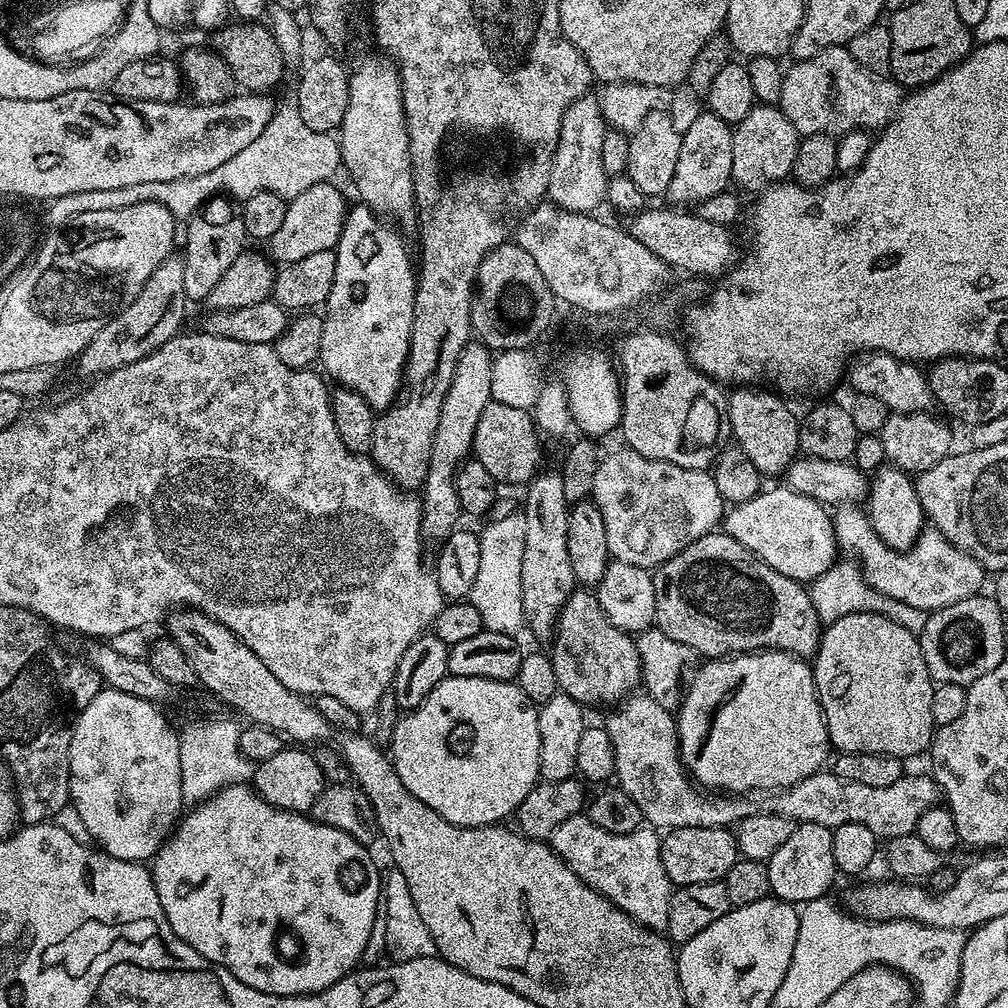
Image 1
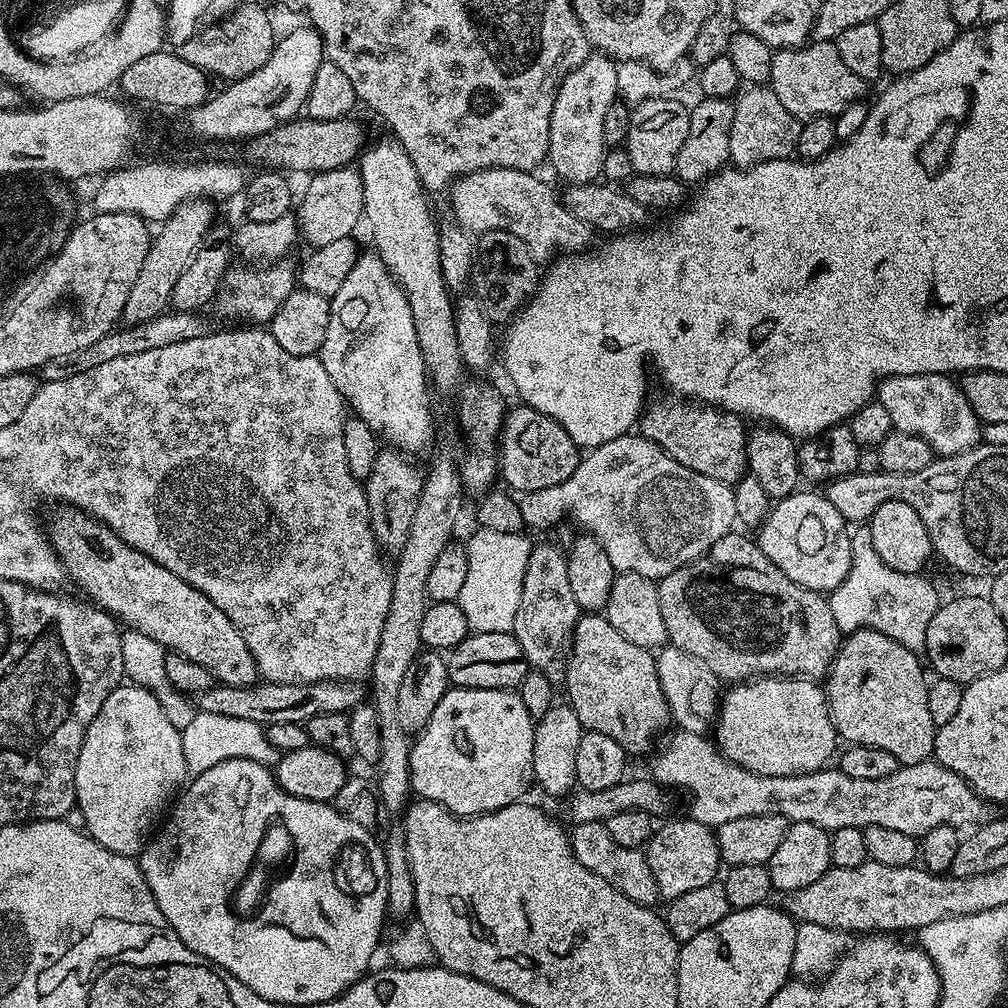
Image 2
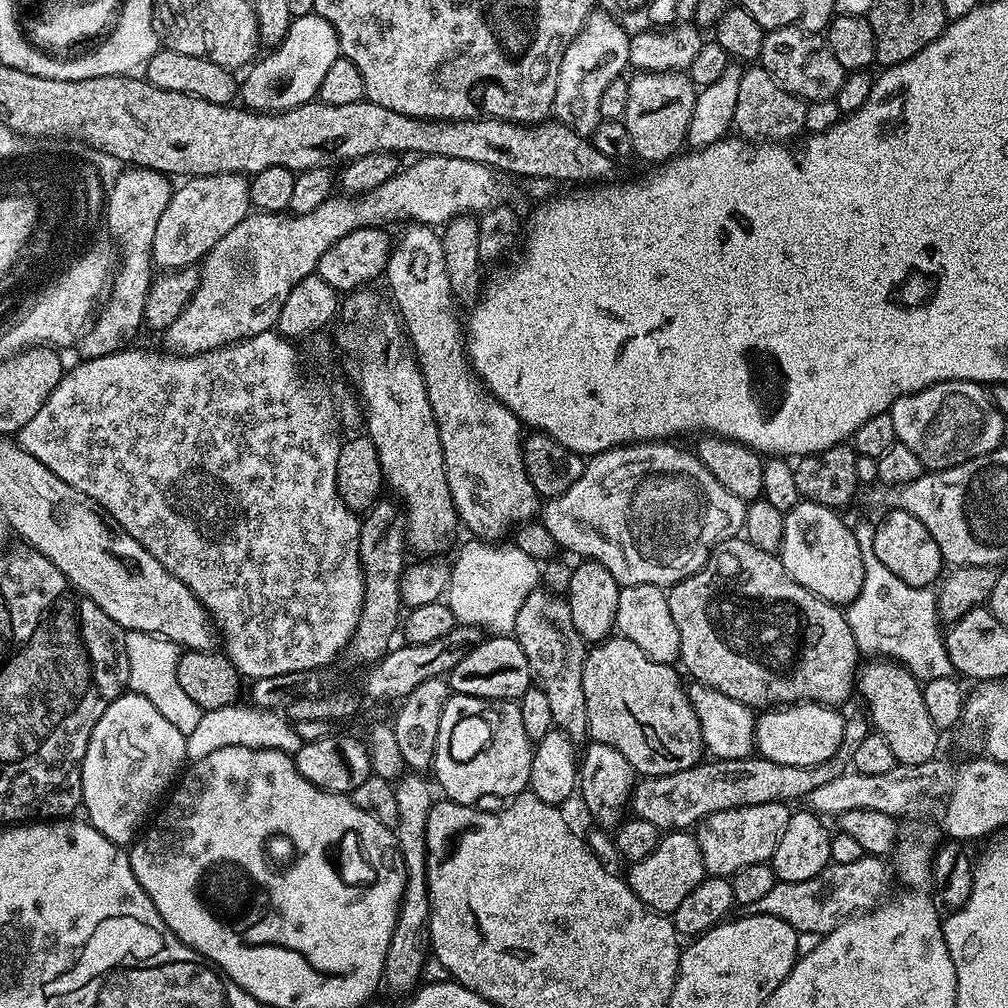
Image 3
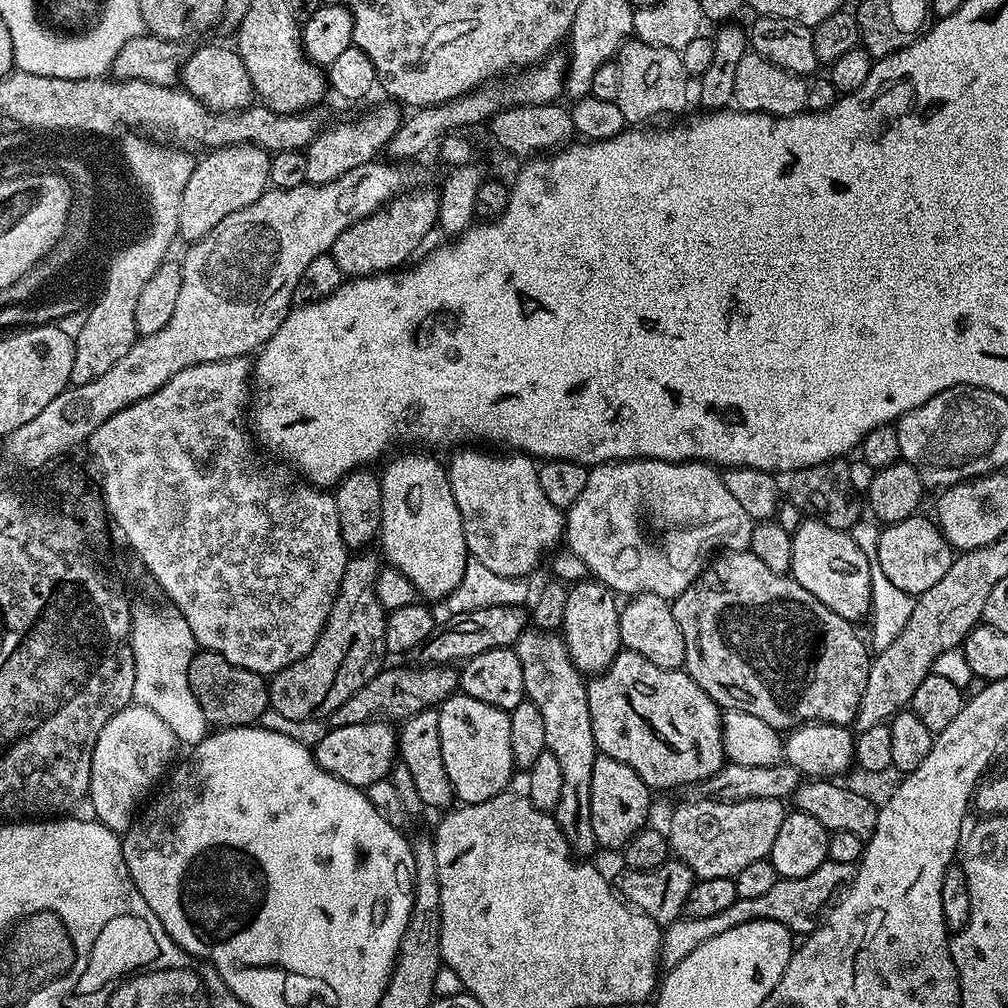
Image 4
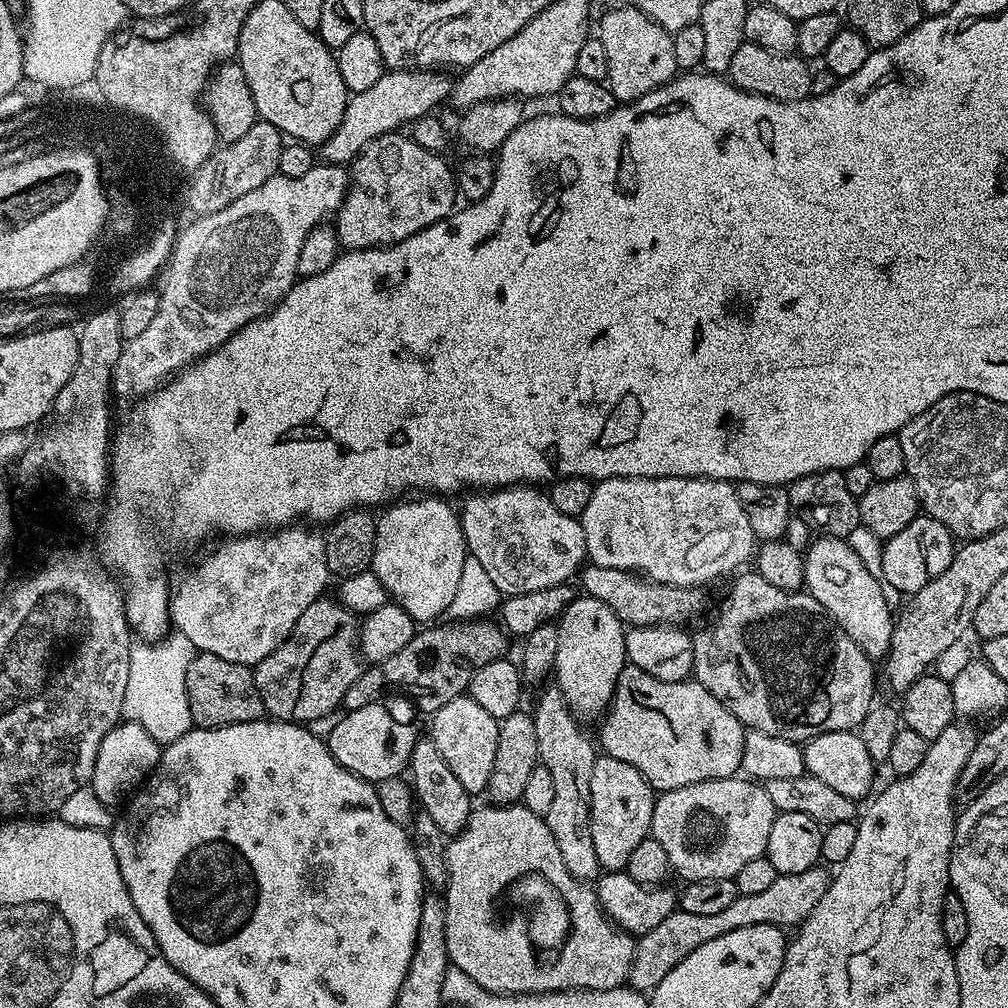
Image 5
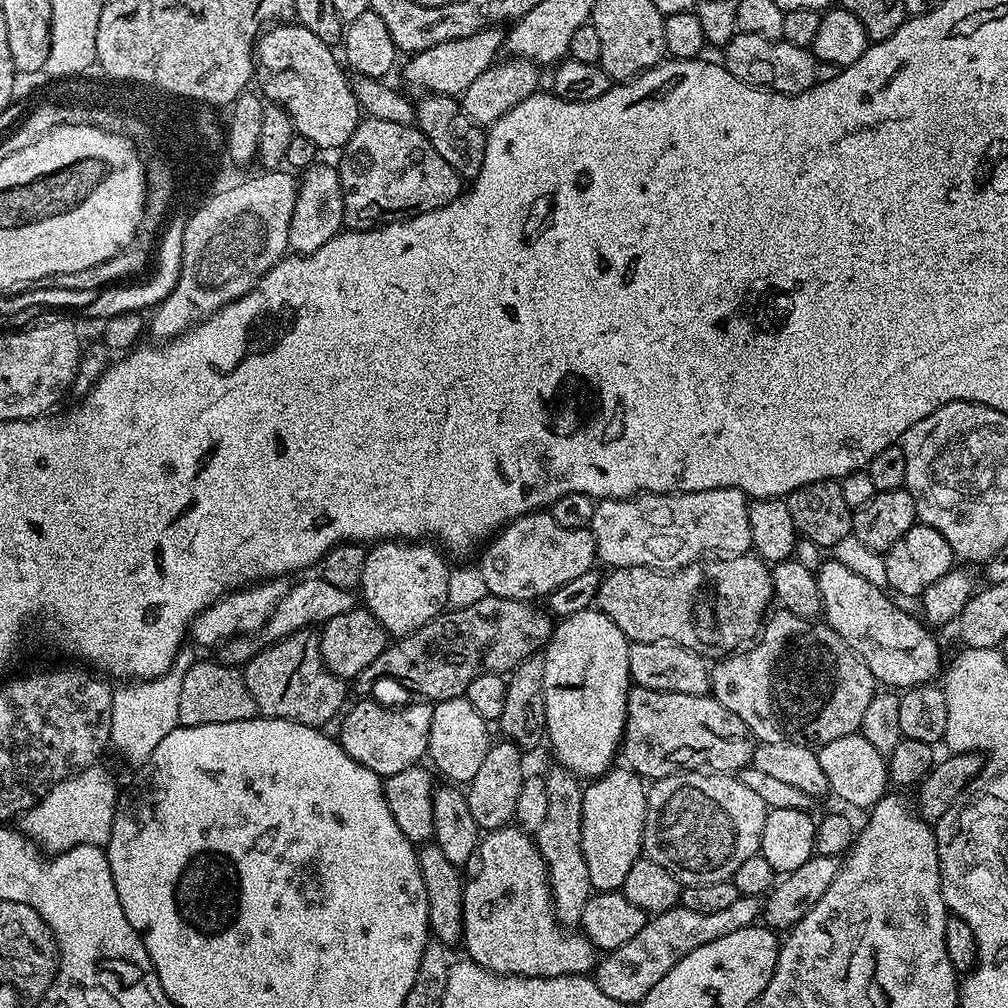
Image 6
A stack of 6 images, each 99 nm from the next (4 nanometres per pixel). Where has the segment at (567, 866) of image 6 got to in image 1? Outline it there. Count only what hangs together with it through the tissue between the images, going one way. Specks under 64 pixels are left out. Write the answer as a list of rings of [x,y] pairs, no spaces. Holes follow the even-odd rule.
[[[541,470],[528,481],[528,497],[522,500],[522,514],[526,518],[526,550],[522,550],[522,610],[525,625],[532,624],[536,636],[551,637],[556,619],[571,592],[577,591],[570,553],[566,550],[569,497],[562,492],[559,471]]]

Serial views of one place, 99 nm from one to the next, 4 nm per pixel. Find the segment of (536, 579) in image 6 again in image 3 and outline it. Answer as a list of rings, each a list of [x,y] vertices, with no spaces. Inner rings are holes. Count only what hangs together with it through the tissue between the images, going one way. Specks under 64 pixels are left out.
[[[415,222],[407,227],[400,237],[395,237],[388,256],[388,288],[396,299],[395,311],[410,337],[410,347],[424,375],[430,406],[436,411],[438,438],[442,438],[442,458],[446,462],[446,482],[450,486],[450,498],[456,507],[459,523],[463,527],[465,524],[477,540],[500,542],[507,537],[504,536],[507,532],[509,535],[513,531],[515,525],[531,521],[535,517],[532,515],[535,512],[537,515],[542,508],[541,497],[537,496],[524,469],[522,425],[501,400],[495,400],[492,393],[482,387],[472,371],[461,321],[459,324],[452,313],[454,297],[450,290],[450,278],[446,274],[446,254],[442,254],[440,232],[435,227]]]

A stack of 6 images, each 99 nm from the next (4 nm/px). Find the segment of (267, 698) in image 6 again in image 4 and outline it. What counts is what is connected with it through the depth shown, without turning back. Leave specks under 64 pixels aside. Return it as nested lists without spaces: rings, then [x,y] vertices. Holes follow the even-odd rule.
[[[364,550],[349,555],[332,612],[315,646],[298,658],[298,662],[286,666],[268,680],[270,708],[283,717],[326,718],[338,710],[354,690],[362,690],[362,686],[382,670],[380,655],[386,652],[384,632],[388,628],[388,617],[376,597],[376,576],[380,573],[382,560],[373,552]]]

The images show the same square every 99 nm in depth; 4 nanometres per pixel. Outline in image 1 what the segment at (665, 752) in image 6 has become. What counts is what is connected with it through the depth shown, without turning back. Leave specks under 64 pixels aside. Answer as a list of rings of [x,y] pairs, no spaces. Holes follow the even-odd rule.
[[[577,590],[568,595],[556,619],[550,643],[558,689],[577,700],[581,706],[615,706],[641,687],[640,659],[633,637],[604,617],[602,606],[591,591]]]

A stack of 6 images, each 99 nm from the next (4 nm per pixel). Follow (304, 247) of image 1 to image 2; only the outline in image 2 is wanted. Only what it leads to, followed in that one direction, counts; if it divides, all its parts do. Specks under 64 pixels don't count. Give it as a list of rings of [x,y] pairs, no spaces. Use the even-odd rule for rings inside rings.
[[[352,166],[315,173],[298,202],[296,215],[301,237],[310,242],[311,247],[321,248],[340,238],[352,236],[364,213],[364,199],[361,192],[361,176]]]

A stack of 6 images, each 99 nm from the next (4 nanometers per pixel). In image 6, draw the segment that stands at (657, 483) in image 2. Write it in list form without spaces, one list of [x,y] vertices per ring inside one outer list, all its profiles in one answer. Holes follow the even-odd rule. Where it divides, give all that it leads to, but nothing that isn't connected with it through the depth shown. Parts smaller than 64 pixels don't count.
[[[737,488],[666,494],[642,492],[638,496],[627,496],[625,500],[601,500],[594,510],[591,527],[596,555],[599,563],[608,564],[609,569],[643,566],[661,572],[675,572],[678,568],[685,568],[687,564],[705,559],[709,554],[747,553],[752,547],[749,503],[749,497]]]

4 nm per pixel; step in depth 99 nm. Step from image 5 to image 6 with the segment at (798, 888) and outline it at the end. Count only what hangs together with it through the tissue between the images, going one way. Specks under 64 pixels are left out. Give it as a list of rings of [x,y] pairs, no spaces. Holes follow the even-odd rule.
[[[737,895],[736,901],[726,910],[714,914],[697,914],[695,910],[686,910],[679,906],[657,912],[626,942],[614,951],[607,953],[594,969],[594,979],[598,990],[614,1002],[626,1002],[629,1006],[639,1005],[641,1000],[666,978],[669,970],[676,965],[690,950],[698,946],[706,946],[706,942],[714,942],[726,934],[734,934],[734,930],[753,927],[761,919],[762,900],[758,896]]]

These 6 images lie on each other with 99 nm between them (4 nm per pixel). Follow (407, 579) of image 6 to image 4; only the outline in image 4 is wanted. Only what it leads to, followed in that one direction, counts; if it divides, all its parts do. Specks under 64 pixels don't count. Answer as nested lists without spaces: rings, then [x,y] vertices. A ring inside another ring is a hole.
[[[412,451],[416,452],[393,455],[383,465],[384,472],[379,473],[382,490],[379,551],[391,567],[410,578],[425,601],[443,601],[462,582],[470,559],[466,534],[462,534],[462,514],[458,514],[454,490],[450,490],[447,467],[432,456],[423,456],[420,453],[423,451]]]

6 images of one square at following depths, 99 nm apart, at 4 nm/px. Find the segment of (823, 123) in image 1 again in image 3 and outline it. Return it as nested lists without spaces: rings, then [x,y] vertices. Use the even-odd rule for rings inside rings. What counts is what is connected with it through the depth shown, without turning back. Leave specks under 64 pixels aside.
[[[774,28],[765,31],[762,50],[760,51],[759,67],[767,72],[790,94],[800,97],[805,102],[813,100],[831,100],[844,85],[846,70],[838,58],[834,58],[834,50],[830,50],[827,39],[823,35],[805,32],[803,28]]]

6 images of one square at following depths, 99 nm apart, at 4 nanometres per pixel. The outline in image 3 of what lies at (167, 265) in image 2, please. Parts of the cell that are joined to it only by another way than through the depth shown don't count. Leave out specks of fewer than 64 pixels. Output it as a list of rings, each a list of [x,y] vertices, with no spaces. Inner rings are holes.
[[[238,172],[185,179],[181,183],[184,185],[173,191],[166,210],[162,210],[162,218],[158,220],[158,230],[154,230],[153,265],[160,270],[199,265],[208,251],[250,214],[252,203],[248,182],[249,177]]]

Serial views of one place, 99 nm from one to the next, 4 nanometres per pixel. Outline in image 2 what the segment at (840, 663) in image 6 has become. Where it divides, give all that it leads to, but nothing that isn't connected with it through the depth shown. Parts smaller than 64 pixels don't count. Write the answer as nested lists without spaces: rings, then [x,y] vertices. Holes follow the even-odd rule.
[[[733,530],[718,538],[705,556],[666,574],[657,583],[658,606],[662,606],[662,622],[666,622],[671,647],[686,650],[690,658],[710,666],[721,682],[747,682],[762,676],[794,676],[814,681],[827,677],[842,643],[829,601],[821,593],[790,582],[762,554],[753,537],[751,540],[738,532]]]

